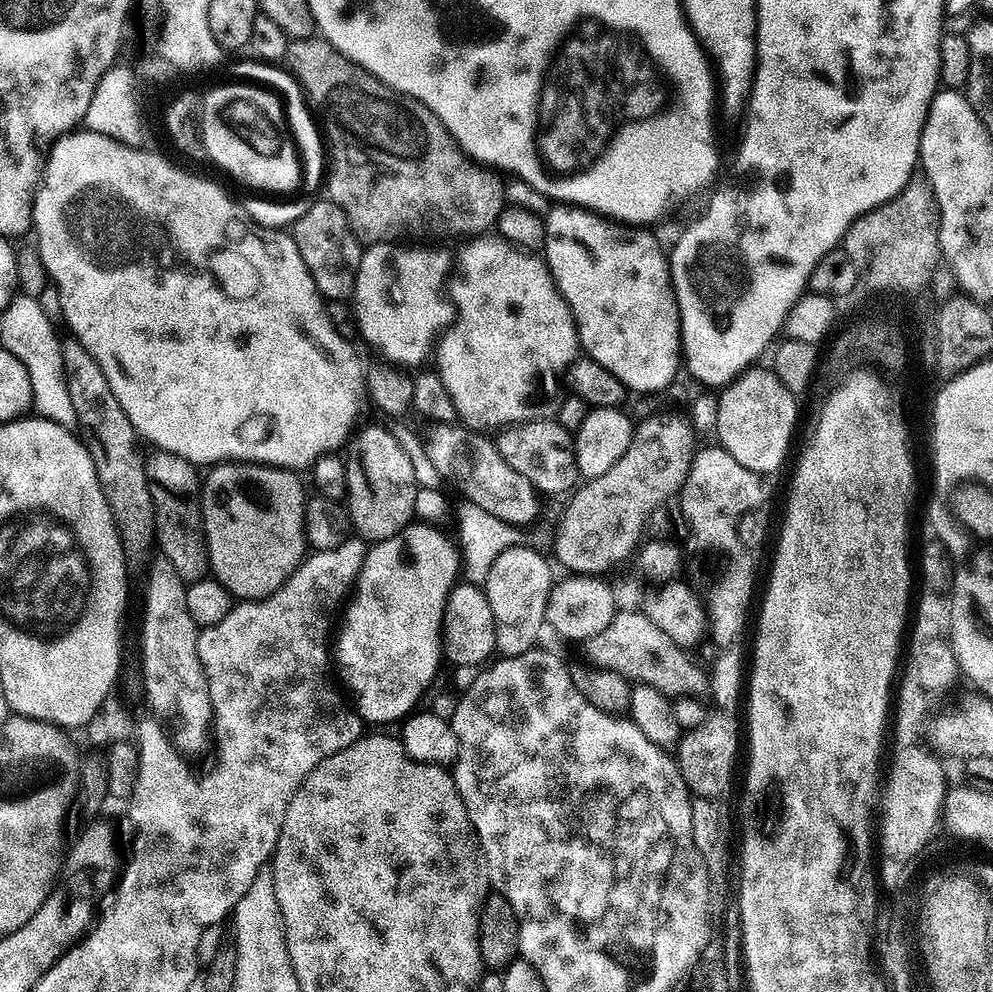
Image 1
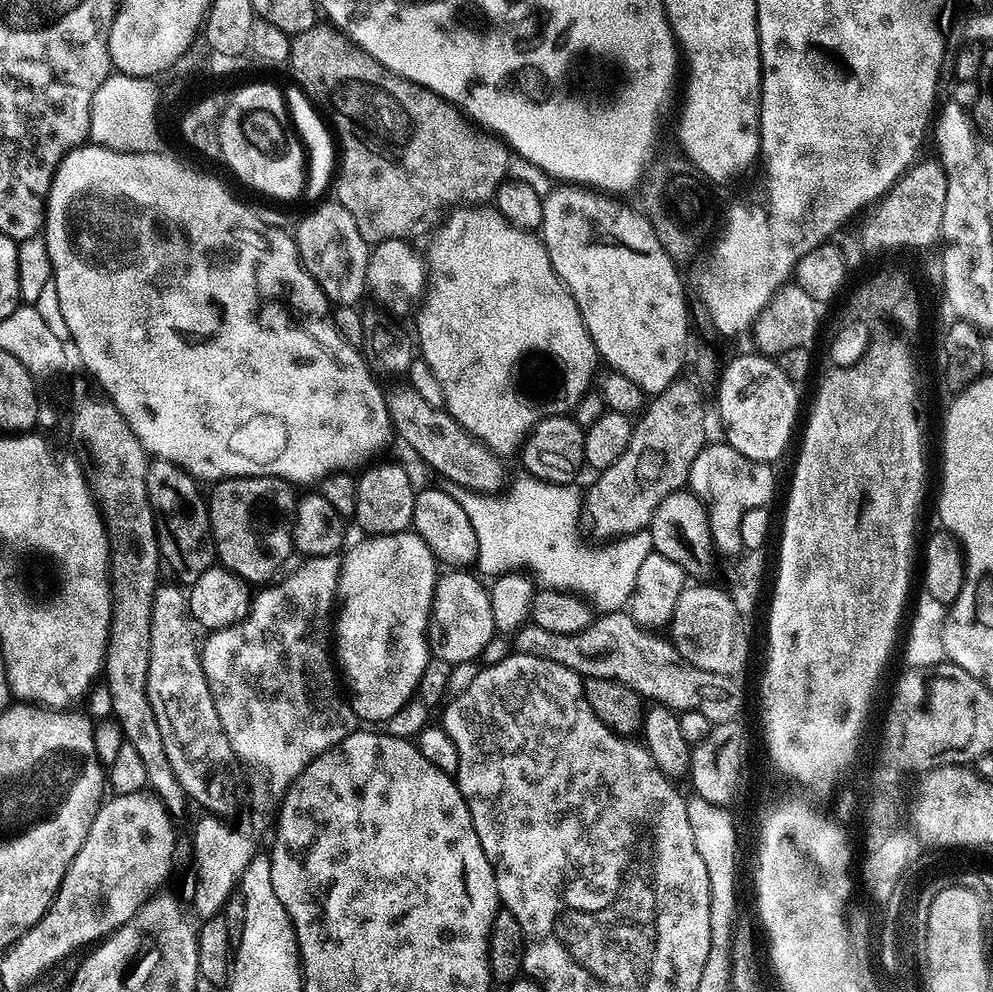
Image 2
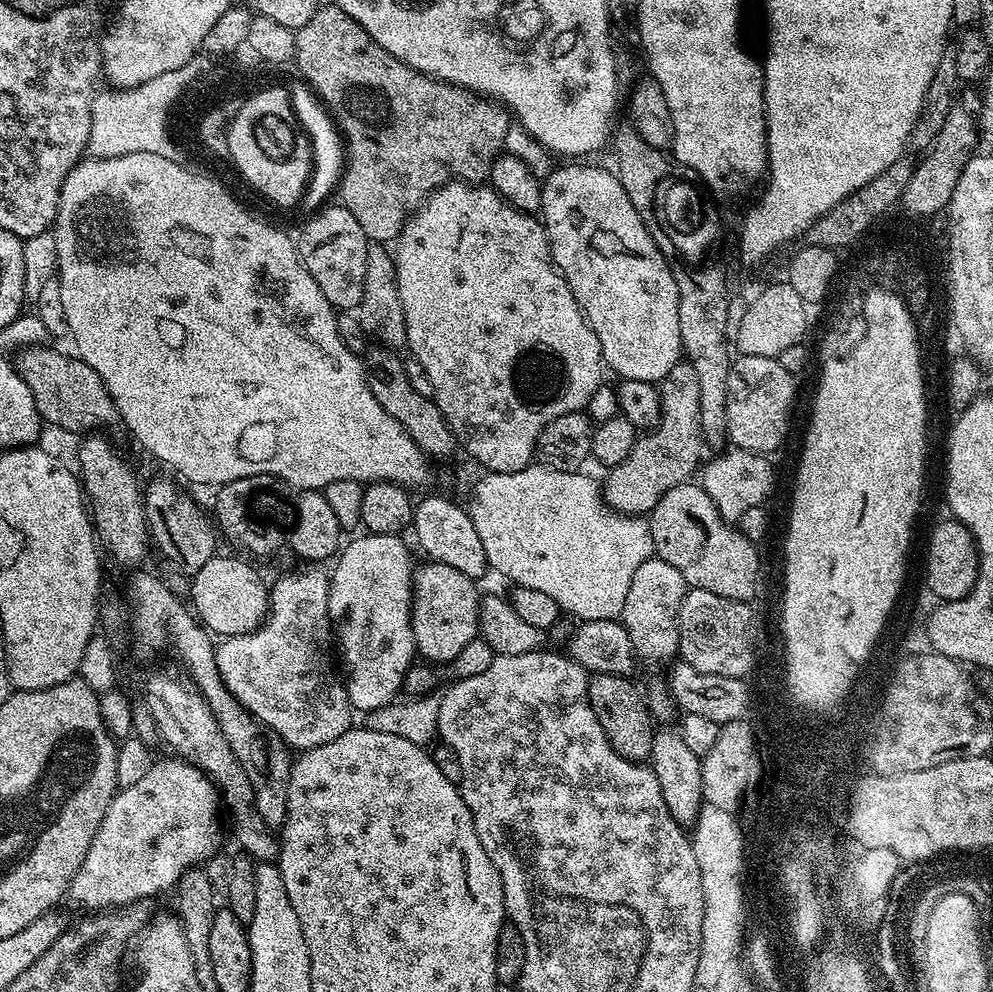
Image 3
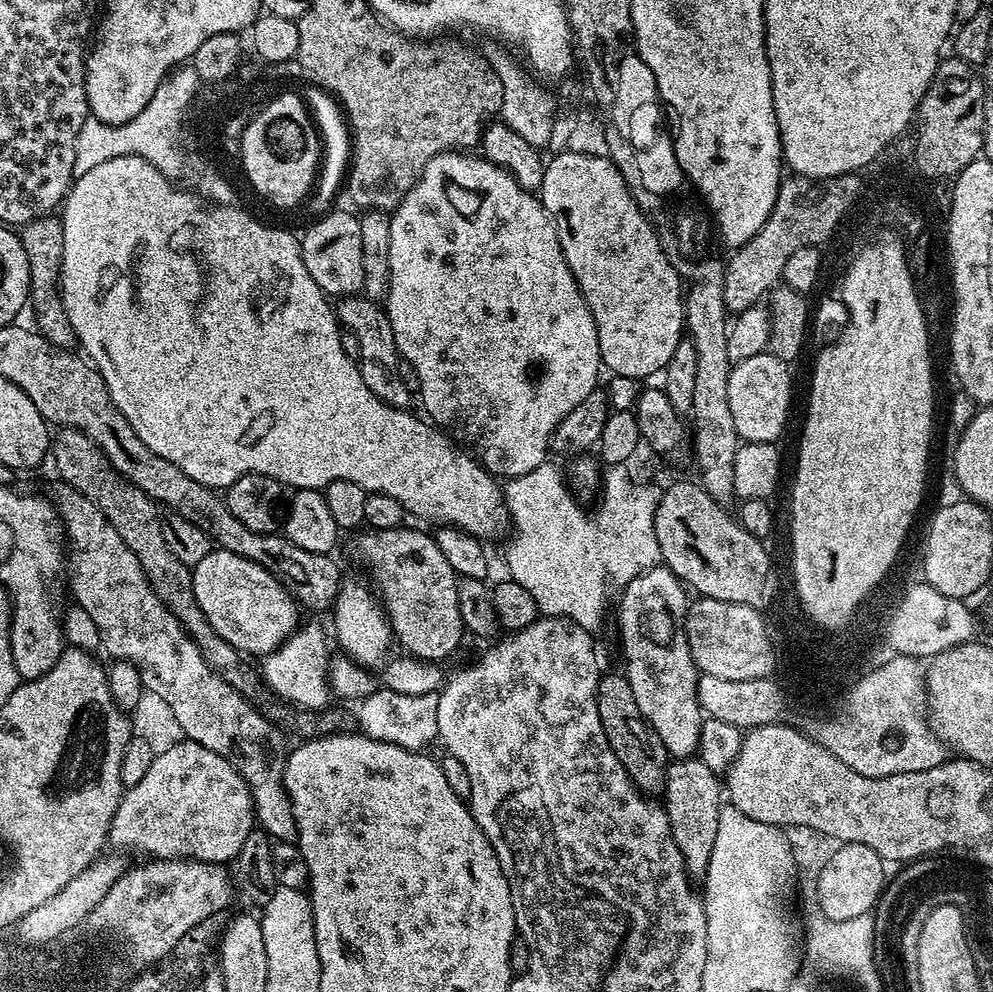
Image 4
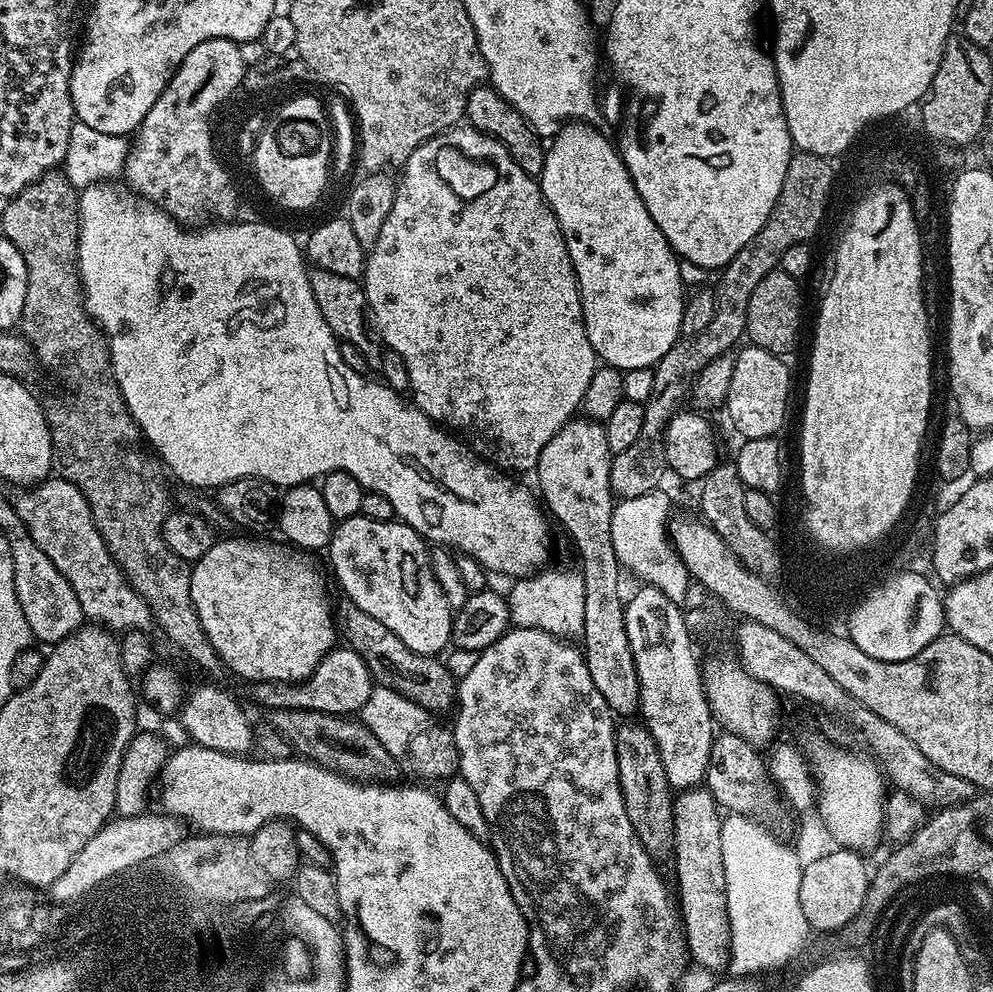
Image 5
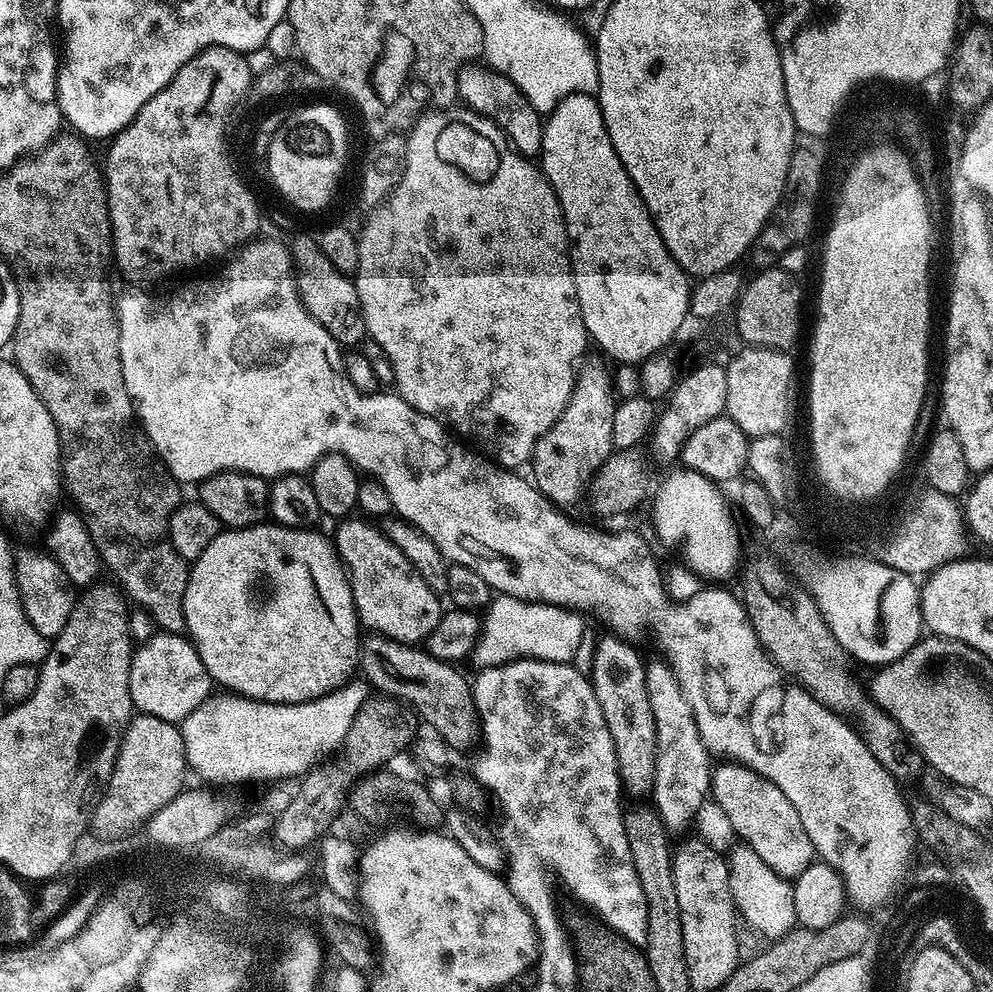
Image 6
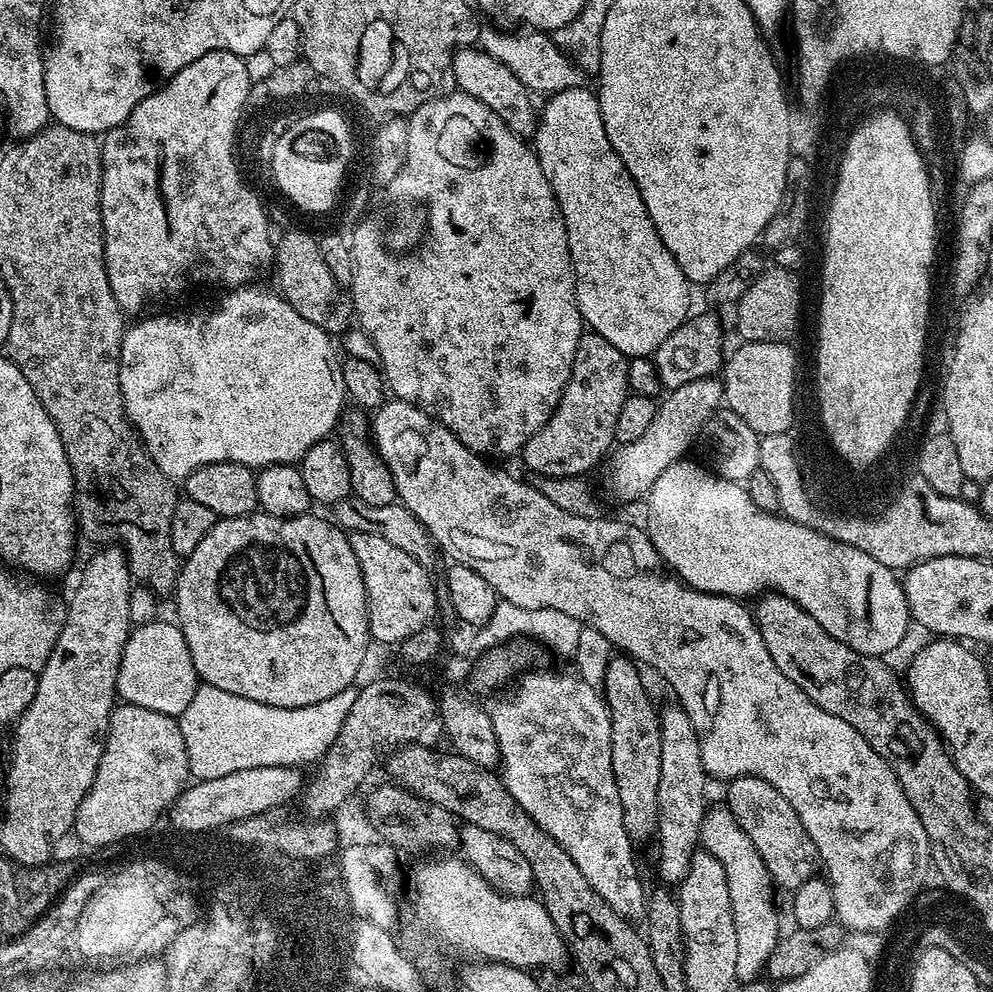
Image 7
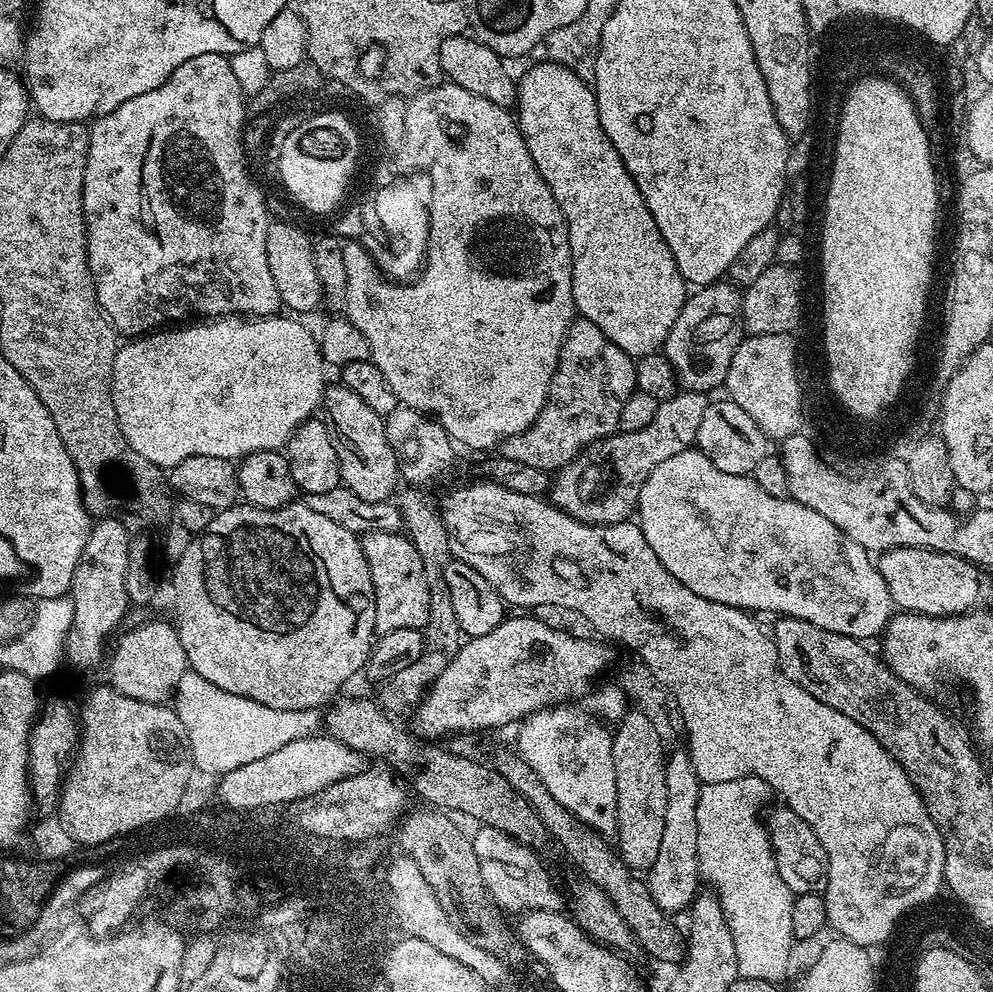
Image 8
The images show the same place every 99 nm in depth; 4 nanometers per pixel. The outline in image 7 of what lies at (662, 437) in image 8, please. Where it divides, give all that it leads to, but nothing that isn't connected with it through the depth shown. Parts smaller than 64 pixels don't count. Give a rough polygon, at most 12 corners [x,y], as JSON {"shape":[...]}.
{"shape":[[707,376],[671,389],[642,438],[611,453],[608,488],[647,497],[721,407]]}

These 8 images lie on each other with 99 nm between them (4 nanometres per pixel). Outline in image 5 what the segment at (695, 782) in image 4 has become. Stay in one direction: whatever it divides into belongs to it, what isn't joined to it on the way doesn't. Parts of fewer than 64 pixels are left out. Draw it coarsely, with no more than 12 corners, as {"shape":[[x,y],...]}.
{"shape":[[675,793],[682,938],[696,964],[728,965],[722,809]]}

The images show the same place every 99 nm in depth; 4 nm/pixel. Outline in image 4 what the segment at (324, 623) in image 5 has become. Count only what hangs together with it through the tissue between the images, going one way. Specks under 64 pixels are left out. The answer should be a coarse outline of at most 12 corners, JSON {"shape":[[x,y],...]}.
{"shape":[[216,548],[192,568],[206,622],[269,656],[297,601],[258,562]]}

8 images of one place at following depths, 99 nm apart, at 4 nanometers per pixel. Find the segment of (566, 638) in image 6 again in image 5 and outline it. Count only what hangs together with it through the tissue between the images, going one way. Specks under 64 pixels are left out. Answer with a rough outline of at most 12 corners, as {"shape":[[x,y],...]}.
{"shape":[[545,567],[506,596],[518,628],[583,637],[583,575]]}

